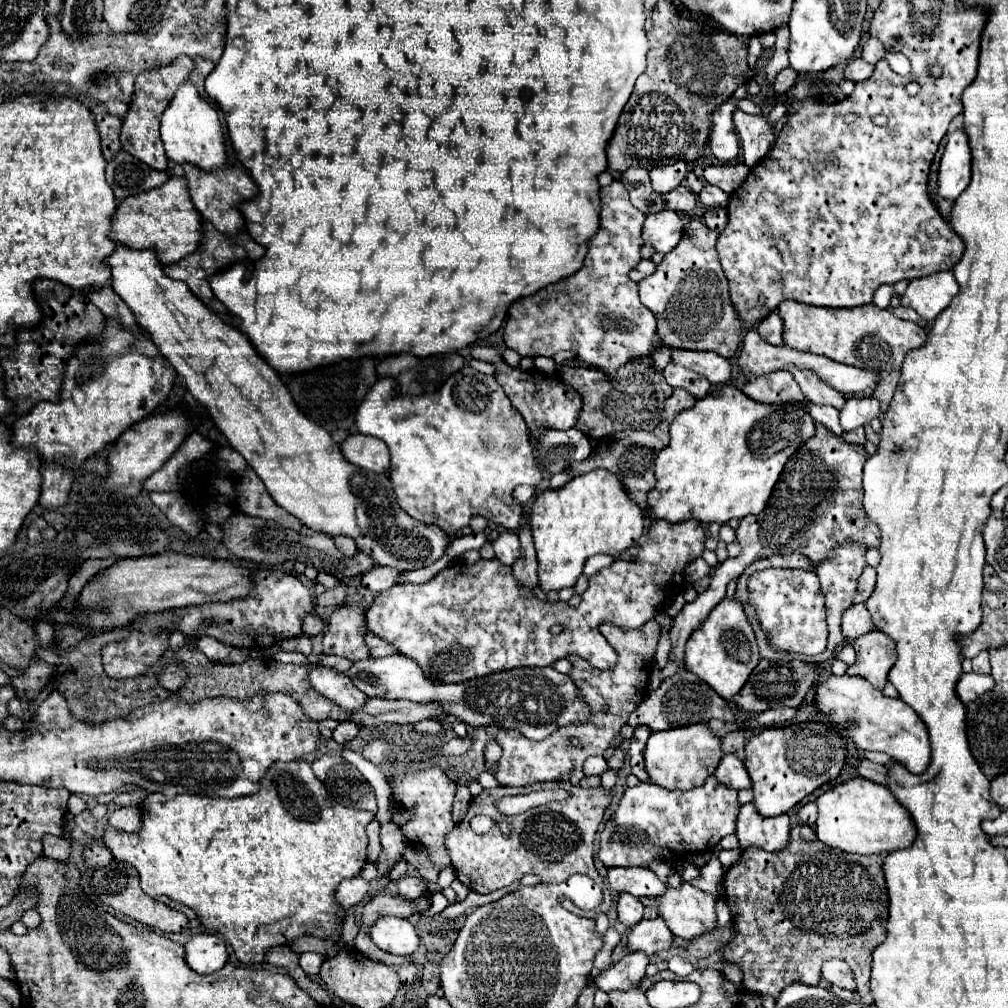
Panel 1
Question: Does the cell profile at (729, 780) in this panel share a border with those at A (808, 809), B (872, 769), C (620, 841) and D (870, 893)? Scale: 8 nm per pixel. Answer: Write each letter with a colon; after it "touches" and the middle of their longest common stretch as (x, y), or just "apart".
A: apart
B: apart
C: touches (723, 784)
D: apart

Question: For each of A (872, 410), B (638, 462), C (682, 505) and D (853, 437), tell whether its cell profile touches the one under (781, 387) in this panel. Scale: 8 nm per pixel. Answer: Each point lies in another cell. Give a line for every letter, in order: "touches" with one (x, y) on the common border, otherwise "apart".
A: apart
B: apart
C: touches (770, 403)
D: apart

